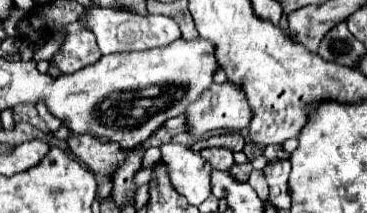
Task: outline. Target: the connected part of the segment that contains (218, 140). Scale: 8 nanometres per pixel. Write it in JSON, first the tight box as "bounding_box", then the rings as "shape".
{"bounding_box":[193,133,245,151],"shape":[[[225,133],[225,135],[213,135],[209,139],[201,139],[193,145],[193,151],[201,151],[203,147],[215,147],[215,145],[221,145],[221,147],[227,147],[231,151],[243,151],[245,147],[245,139],[239,135],[239,133]]]}

